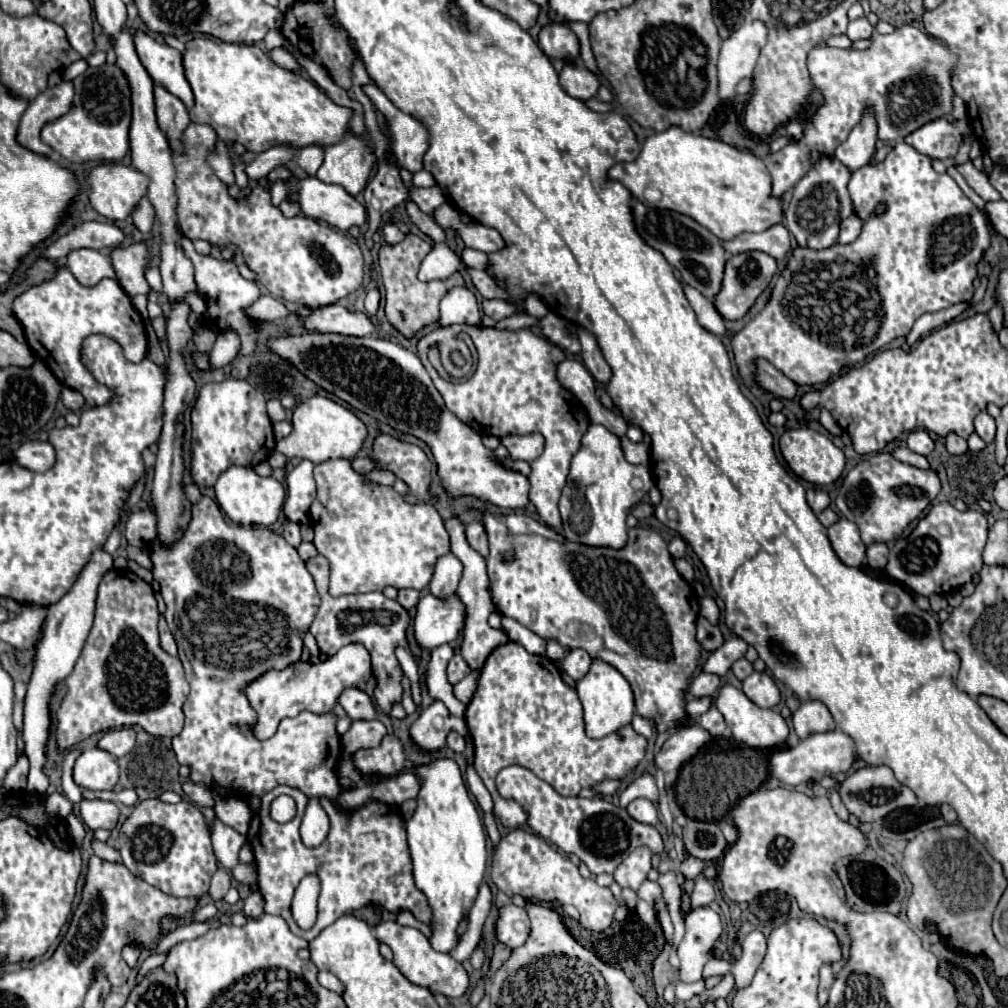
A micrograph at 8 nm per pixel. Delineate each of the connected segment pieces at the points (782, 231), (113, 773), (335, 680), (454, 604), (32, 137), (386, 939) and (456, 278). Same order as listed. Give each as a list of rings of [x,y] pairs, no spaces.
[[[776,223],[762,233],[740,233],[736,239],[724,241],[724,251],[732,255],[742,251],[764,251],[774,259],[784,259],[790,249],[790,233],[782,223]]]
[[[96,745],[82,749],[74,763],[74,781],[84,789],[114,789],[114,785],[118,783],[118,775],[120,769],[114,755]]]
[[[350,643],[342,647],[336,655],[328,657],[320,663],[294,663],[286,667],[284,671],[268,671],[260,679],[252,681],[246,687],[248,701],[258,713],[258,725],[254,727],[254,733],[258,739],[268,739],[276,733],[278,723],[284,717],[298,715],[300,711],[312,711],[312,713],[328,713],[338,703],[338,695],[348,687],[362,687],[362,681],[372,677],[370,667],[370,655],[368,651],[358,645]]]
[[[428,593],[416,605],[414,617],[416,641],[426,649],[450,643],[464,629],[464,619],[466,619],[464,603],[460,603],[460,597],[456,593],[444,599]]]
[[[62,81],[58,87],[42,91],[28,105],[28,109],[24,111],[24,115],[20,119],[20,127],[18,127],[18,135],[16,135],[18,143],[38,155],[50,157],[52,149],[46,143],[42,143],[40,129],[44,127],[44,123],[54,121],[60,115],[68,113],[70,105],[72,105],[72,95],[74,95],[72,83],[66,83],[66,81]]]
[[[390,919],[390,921],[380,921],[376,925],[376,937],[378,937],[380,943],[386,943],[392,949],[392,953],[394,953],[392,963],[414,985],[426,987],[432,993],[442,993],[442,995],[448,995],[448,997],[462,997],[466,993],[466,989],[468,989],[468,975],[466,975],[464,967],[458,961],[454,961],[450,955],[432,951],[428,939],[418,929],[398,925],[396,921]]]
[[[406,235],[402,243],[396,245],[384,245],[380,249],[380,269],[386,289],[386,319],[388,323],[406,339],[412,339],[422,331],[426,325],[432,325],[438,321],[438,303],[440,299],[456,285],[464,285],[464,279],[460,273],[450,275],[446,281],[428,281],[422,283],[418,279],[418,267],[422,259],[432,251],[432,243],[426,243],[424,239],[416,235]]]

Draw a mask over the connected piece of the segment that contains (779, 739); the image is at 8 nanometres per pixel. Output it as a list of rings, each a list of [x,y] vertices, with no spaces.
[[[730,683],[722,685],[722,689],[714,697],[714,707],[724,715],[726,725],[732,731],[732,737],[738,743],[746,743],[748,747],[758,747],[758,749],[776,747],[776,745],[782,745],[786,741],[788,733],[790,733],[784,717],[778,711],[774,711],[774,709],[762,709],[762,707],[754,705],[740,689],[732,687]]]

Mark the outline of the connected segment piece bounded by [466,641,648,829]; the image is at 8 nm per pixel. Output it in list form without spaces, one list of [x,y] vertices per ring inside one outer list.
[[[514,641],[494,649],[488,661],[484,663],[478,679],[478,689],[466,709],[466,725],[474,739],[474,769],[492,795],[494,817],[500,819],[500,823],[508,829],[526,825],[526,811],[518,803],[502,799],[500,793],[496,791],[494,779],[500,769],[508,765],[524,765],[526,769],[532,769],[536,777],[550,783],[560,795],[576,797],[582,787],[592,787],[594,783],[600,783],[604,779],[622,779],[624,775],[634,771],[640,759],[646,755],[646,745],[648,745],[648,739],[638,735],[632,729],[632,725],[622,727],[618,733],[612,733],[602,739],[586,737],[582,703],[576,695],[576,689],[568,687],[562,681],[554,661],[542,655],[532,655],[520,643]]]

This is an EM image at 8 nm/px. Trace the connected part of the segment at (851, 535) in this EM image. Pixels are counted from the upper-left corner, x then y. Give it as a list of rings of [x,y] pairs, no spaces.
[[[840,517],[832,527],[828,527],[830,543],[842,563],[850,567],[860,567],[866,557],[866,545],[860,539],[856,523]]]

